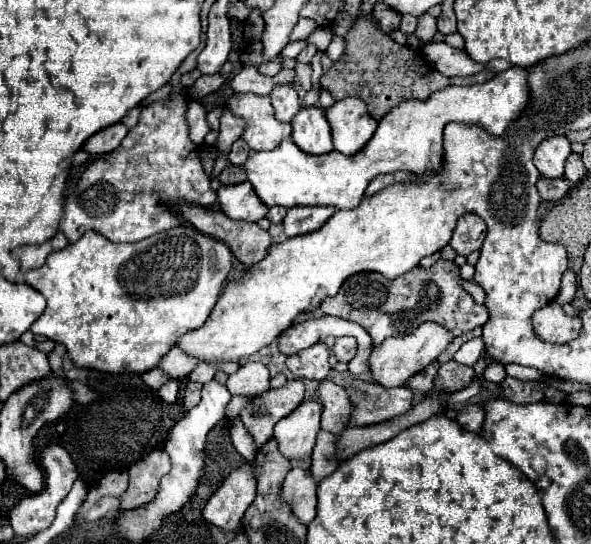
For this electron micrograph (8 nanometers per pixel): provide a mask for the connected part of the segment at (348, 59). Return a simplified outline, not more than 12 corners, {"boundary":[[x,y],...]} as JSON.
{"boundary":[[358,18],[322,74],[334,100],[358,96],[380,120],[450,84],[416,50]]}

